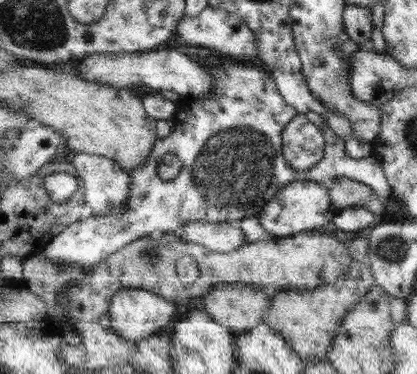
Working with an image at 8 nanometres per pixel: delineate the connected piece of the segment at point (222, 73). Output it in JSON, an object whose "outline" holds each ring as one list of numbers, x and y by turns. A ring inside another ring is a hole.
{"outline":[[229,60,224,65,207,69,214,77,214,90,208,98,184,99,179,117,173,119,174,133,170,137,156,140,148,162,131,173,131,196,123,211,106,216,92,214,88,219,70,224,43,249,44,257,61,264,78,264,90,268,119,252,120,249,126,248,133,241,149,236,152,232,179,233,189,221,237,224,239,220,258,216,267,202,273,200,281,189,295,181,317,181,324,187,330,188,337,179,350,177,370,186,382,199,394,195,383,165,374,156,368,159,348,156,345,140,316,112,309,111,305,116,322,130,326,138,324,159,313,171,299,170,290,166,283,155,283,131,299,114,299,110,296,110,295,106,288,105,284,95,280,94,275,75,264,65],[168,154,177,155,183,166,173,180,165,181,158,173,158,165]]}

